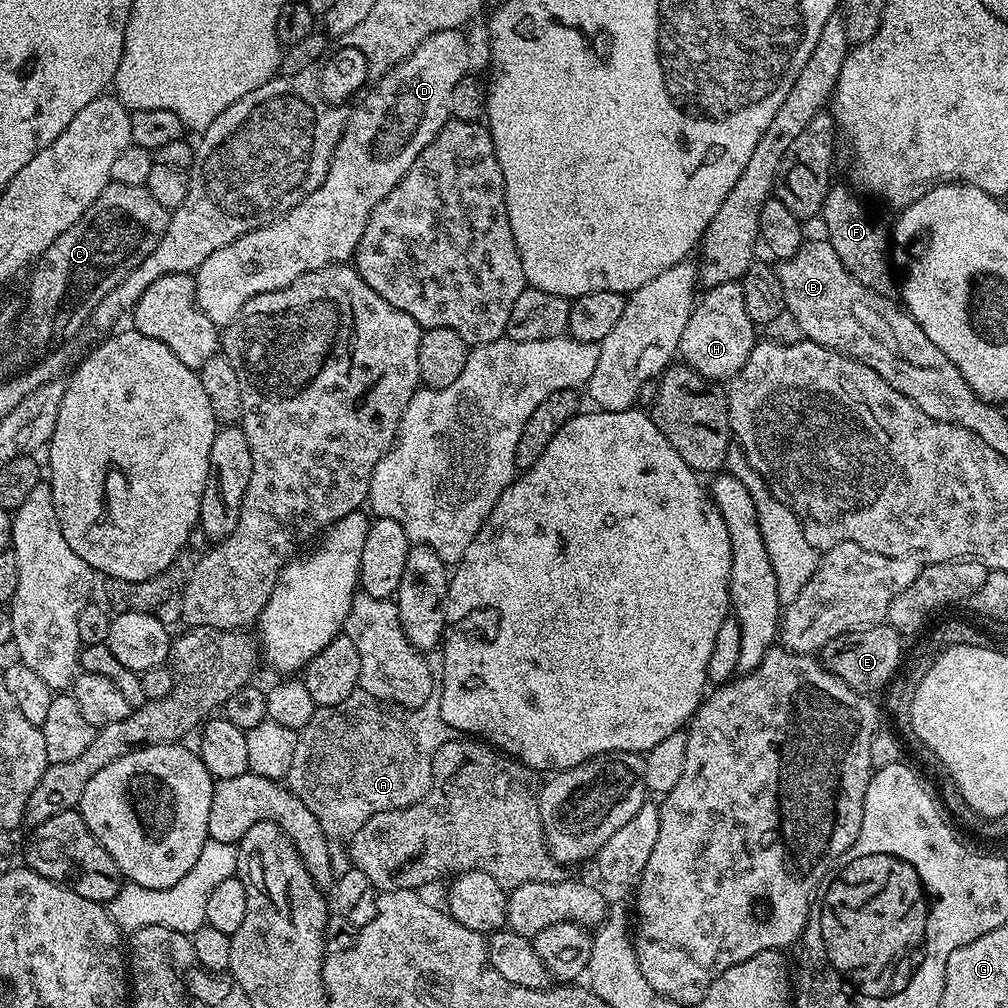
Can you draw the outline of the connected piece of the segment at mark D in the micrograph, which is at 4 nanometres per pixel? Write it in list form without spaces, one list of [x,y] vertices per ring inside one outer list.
[[[459,28],[430,34],[402,62],[389,68],[385,76],[377,79],[363,93],[364,101],[351,109],[322,186],[314,190],[314,194],[302,198],[302,202],[298,202],[298,206],[291,208],[282,218],[258,230],[250,230],[250,234],[242,234],[242,238],[230,242],[230,246],[222,246],[222,250],[214,250],[214,254],[202,262],[202,266],[194,273],[195,298],[196,305],[202,314],[206,314],[206,318],[210,318],[210,322],[217,326],[232,324],[250,298],[282,290],[302,274],[310,274],[328,264],[342,264],[355,257],[362,230],[366,230],[366,222],[374,206],[378,206],[378,202],[382,202],[382,198],[386,198],[386,194],[398,186],[406,170],[414,166],[418,154],[422,154],[430,142],[434,142],[442,126],[452,116],[450,98],[454,94],[454,86],[458,86],[458,82],[462,82],[462,78],[470,72],[468,44],[464,41],[464,34]]]

